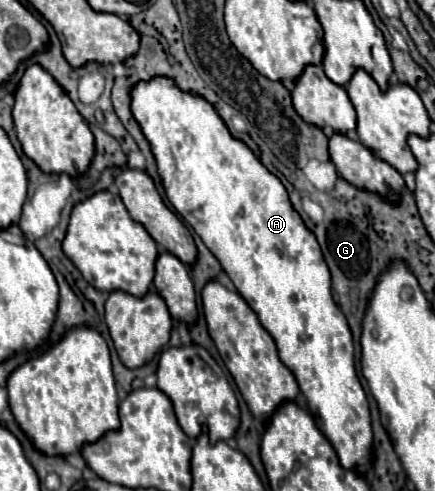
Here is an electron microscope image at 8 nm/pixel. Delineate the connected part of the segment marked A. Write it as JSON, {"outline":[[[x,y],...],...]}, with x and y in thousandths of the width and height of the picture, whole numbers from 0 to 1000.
{"outline":[[[393,159],[320,167],[301,187],[301,224],[347,293],[389,411],[508,534],[545,595],[632,692],[646,737],[683,770],[710,843],[770,912],[784,949],[839,965],[853,953],[857,933],[857,880],[848,823],[816,758],[811,684],[789,635],[766,615],[761,558],[738,505],[720,473],[701,464],[692,440],[674,428],[660,387],[554,285],[540,285],[526,273],[522,257],[476,204],[421,187]]]}

